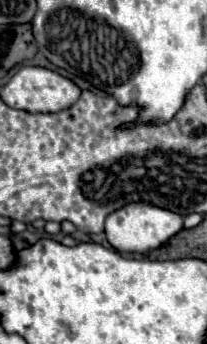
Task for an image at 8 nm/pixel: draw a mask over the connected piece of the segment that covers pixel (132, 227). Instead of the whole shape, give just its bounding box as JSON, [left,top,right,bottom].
[105,205,183,253]

